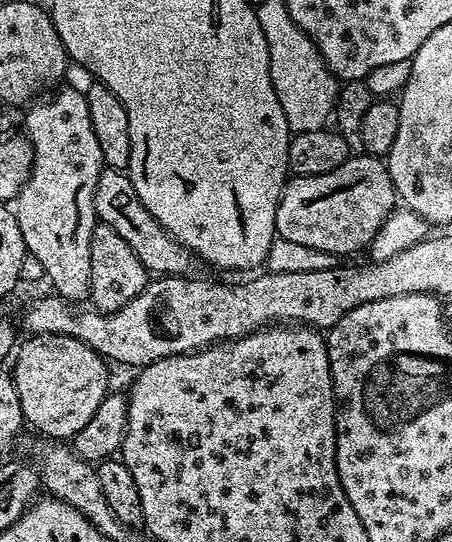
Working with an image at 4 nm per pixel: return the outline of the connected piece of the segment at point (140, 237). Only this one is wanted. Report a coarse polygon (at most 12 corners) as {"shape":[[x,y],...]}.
{"shape":[[104,168],[95,216],[148,274],[187,275],[191,250],[145,211],[122,169]]}

